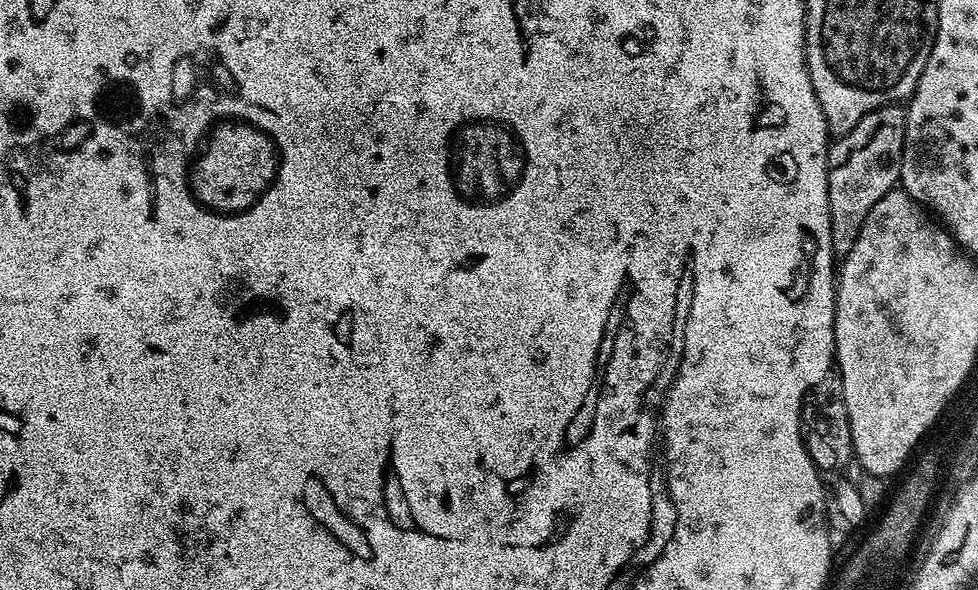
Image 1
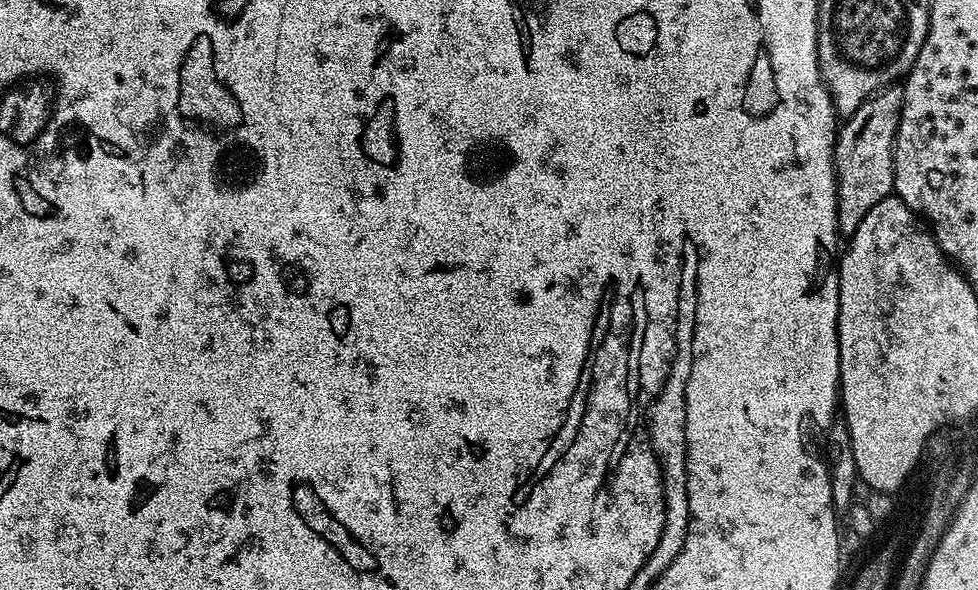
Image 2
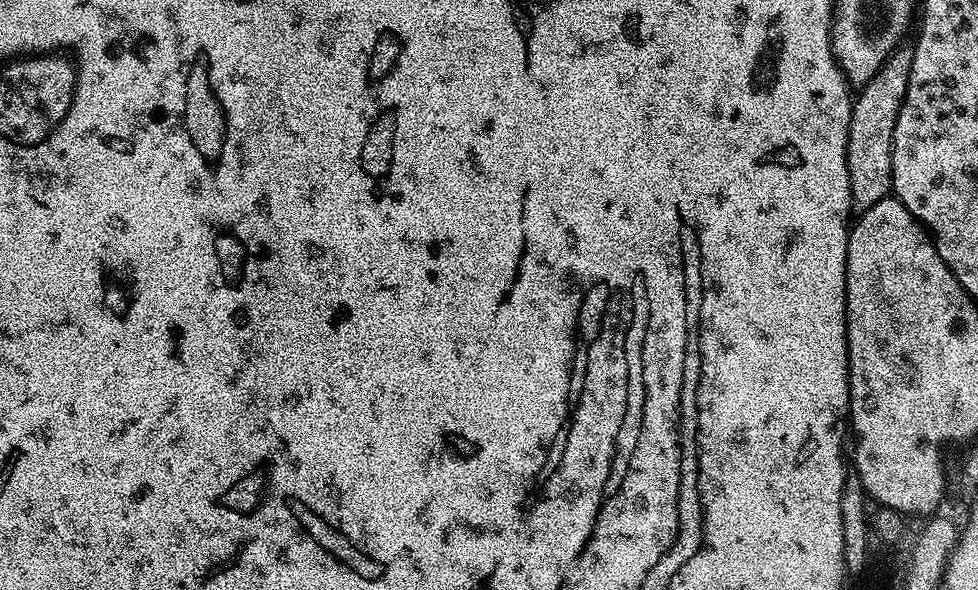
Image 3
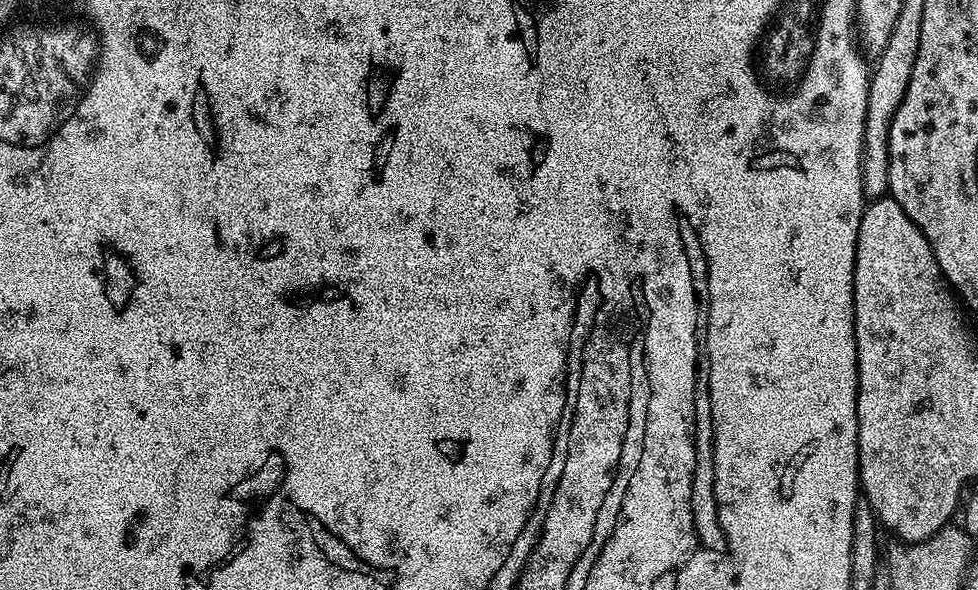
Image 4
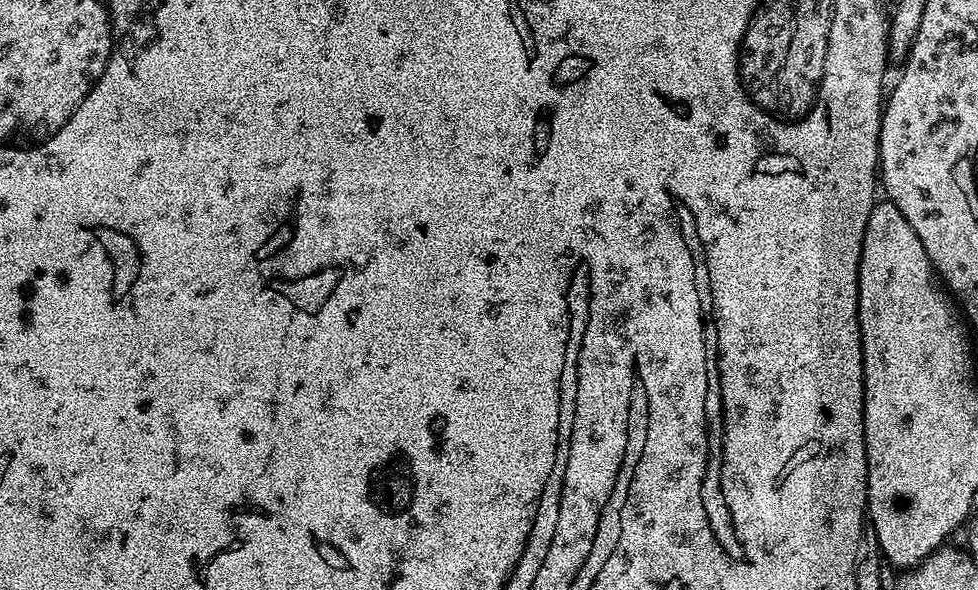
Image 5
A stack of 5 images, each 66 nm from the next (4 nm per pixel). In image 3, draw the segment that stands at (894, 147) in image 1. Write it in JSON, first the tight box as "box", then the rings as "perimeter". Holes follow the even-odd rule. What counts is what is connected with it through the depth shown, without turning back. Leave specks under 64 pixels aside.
{"box":[846,46,912,213],"perimeter":[[[901,46],[891,52],[884,65],[859,89],[852,105],[852,118],[848,131],[846,162],[850,174],[850,194],[852,206],[857,213],[865,212],[874,202],[882,202],[892,192],[892,143],[894,126],[912,69],[912,48]]]}

